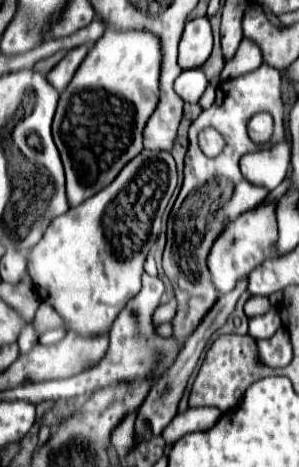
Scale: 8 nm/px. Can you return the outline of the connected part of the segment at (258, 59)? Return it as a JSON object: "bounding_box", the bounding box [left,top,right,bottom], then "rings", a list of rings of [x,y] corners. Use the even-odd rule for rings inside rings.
{"bounding_box":[222,37,262,79],"rings":[[[248,37],[242,39],[240,49],[236,51],[236,57],[226,63],[222,71],[222,79],[232,77],[232,73],[248,73],[252,69],[258,69],[262,65],[262,49]]]}

